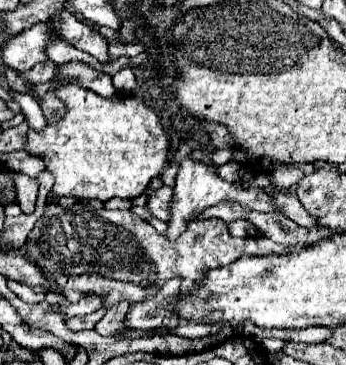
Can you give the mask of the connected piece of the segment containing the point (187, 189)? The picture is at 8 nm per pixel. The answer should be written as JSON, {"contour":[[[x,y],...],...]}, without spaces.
{"contour":[[[184,158],[180,162],[180,172],[176,176],[176,186],[174,186],[174,198],[172,204],[168,208],[168,230],[166,230],[166,238],[168,240],[176,240],[186,228],[188,224],[202,214],[204,208],[208,206],[216,206],[220,202],[238,202],[242,204],[246,210],[255,210],[259,212],[272,212],[274,208],[270,206],[272,196],[267,195],[262,189],[252,187],[248,190],[240,190],[236,184],[228,184],[224,182],[218,174],[216,174],[216,166],[194,160],[194,158]]]}

